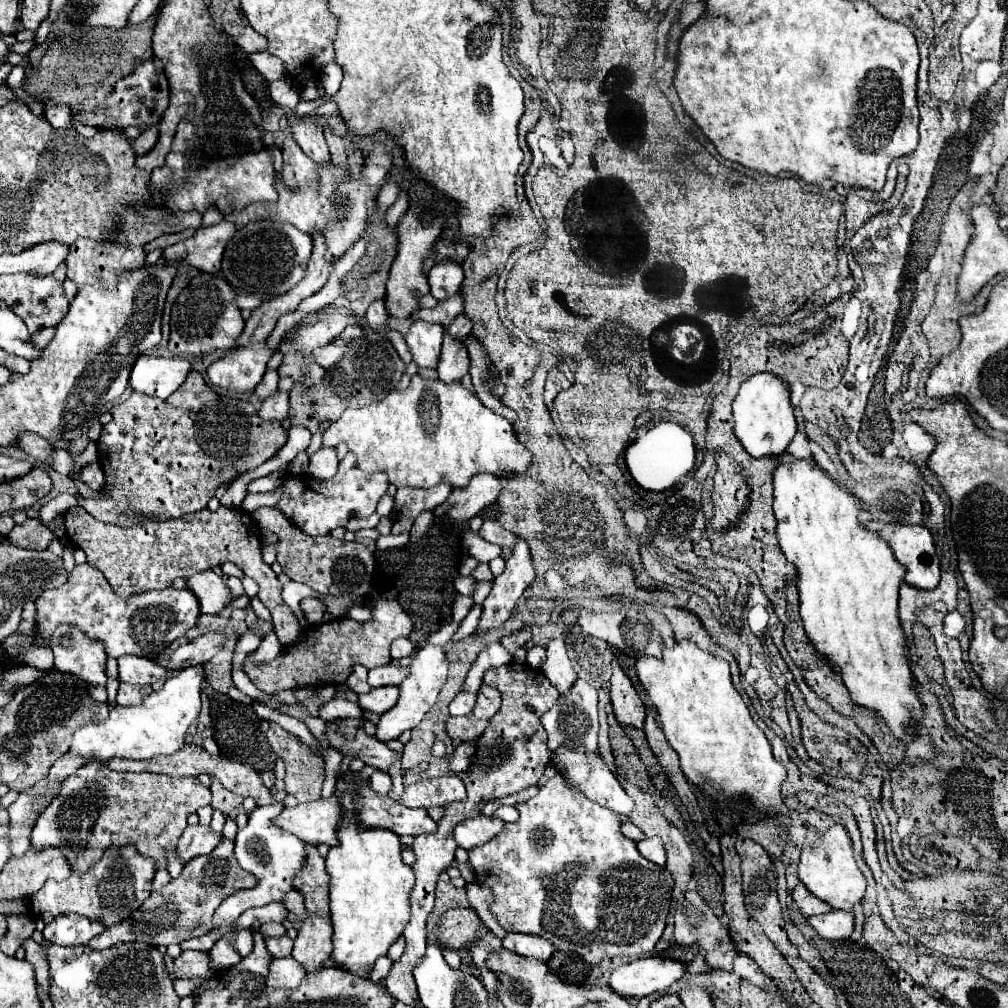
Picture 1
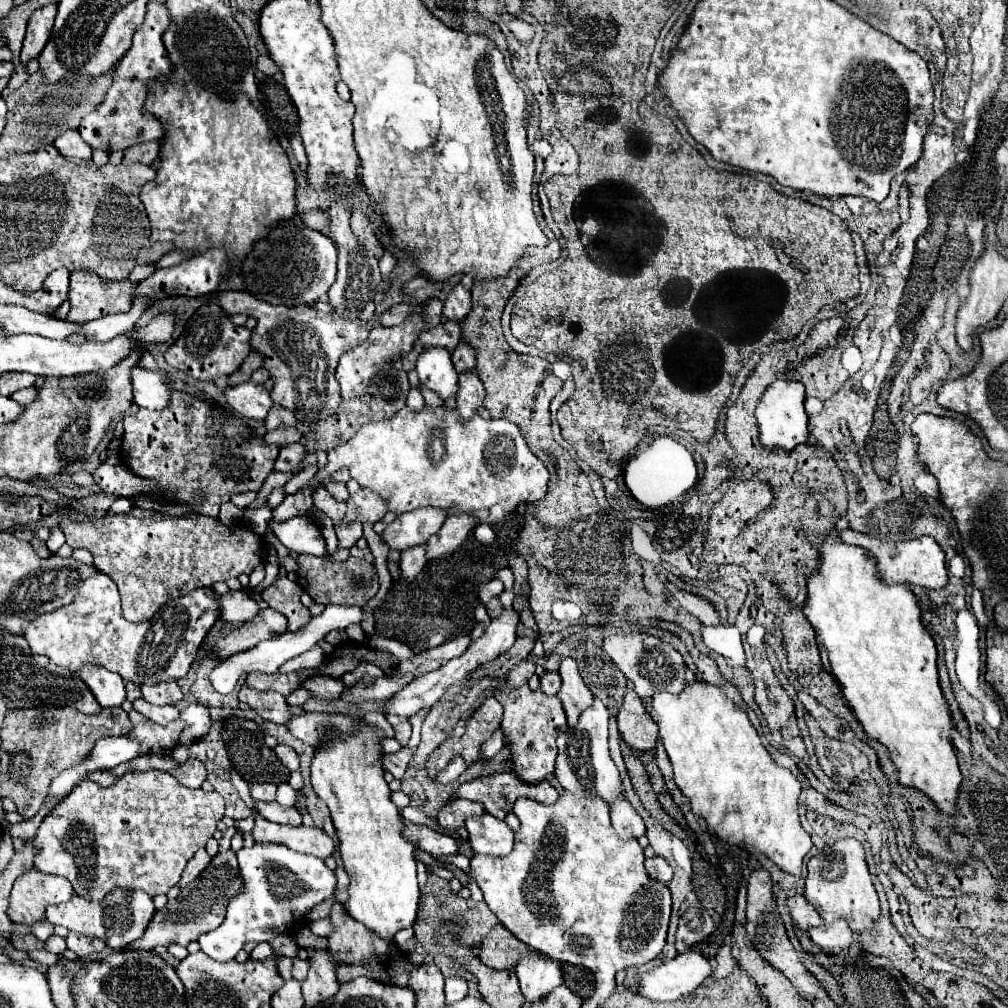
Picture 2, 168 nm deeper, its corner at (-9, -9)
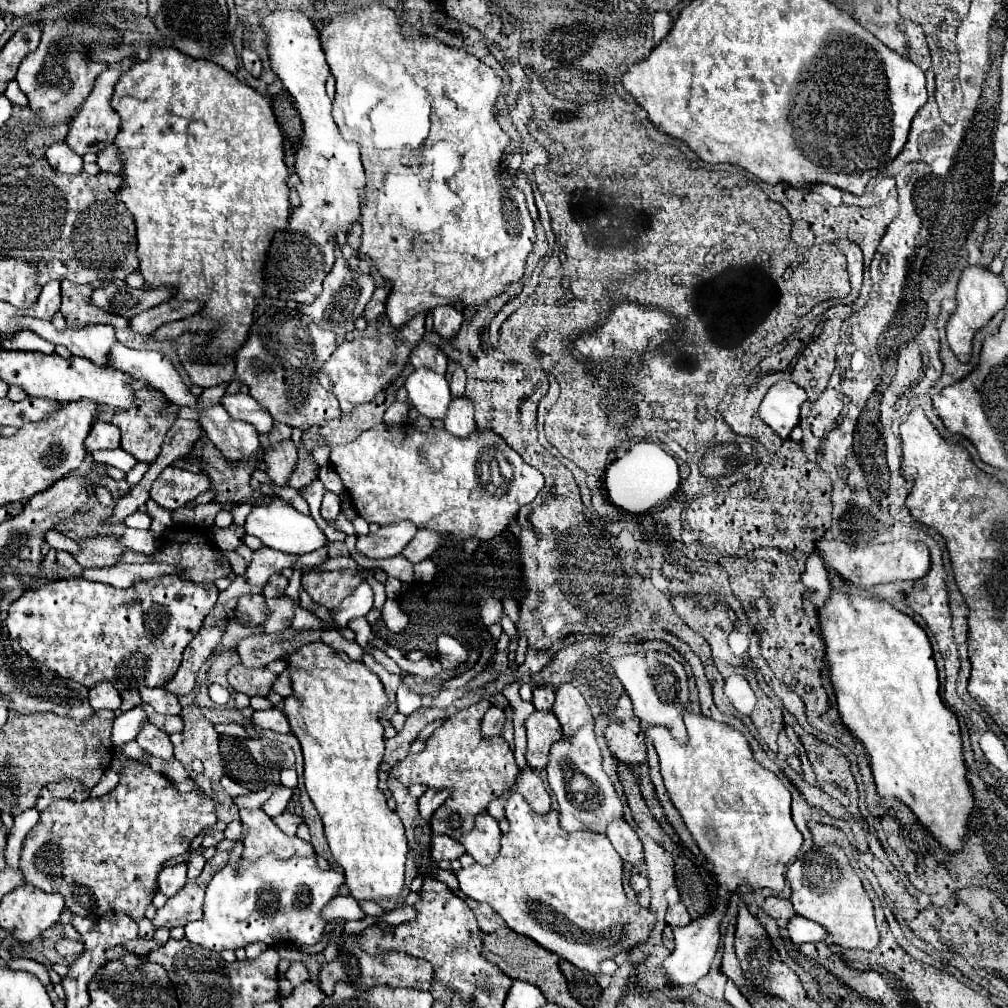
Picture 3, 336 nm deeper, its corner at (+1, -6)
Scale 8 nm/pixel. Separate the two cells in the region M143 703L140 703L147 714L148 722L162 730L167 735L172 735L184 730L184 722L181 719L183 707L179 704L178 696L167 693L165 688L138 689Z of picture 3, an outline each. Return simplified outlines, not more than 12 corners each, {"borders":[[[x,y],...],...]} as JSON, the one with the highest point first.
{"borders":[[[165,688],[138,689],[158,714],[181,715],[178,696]],[[140,703],[148,722],[167,735],[181,733],[180,715],[158,714],[149,704]]]}

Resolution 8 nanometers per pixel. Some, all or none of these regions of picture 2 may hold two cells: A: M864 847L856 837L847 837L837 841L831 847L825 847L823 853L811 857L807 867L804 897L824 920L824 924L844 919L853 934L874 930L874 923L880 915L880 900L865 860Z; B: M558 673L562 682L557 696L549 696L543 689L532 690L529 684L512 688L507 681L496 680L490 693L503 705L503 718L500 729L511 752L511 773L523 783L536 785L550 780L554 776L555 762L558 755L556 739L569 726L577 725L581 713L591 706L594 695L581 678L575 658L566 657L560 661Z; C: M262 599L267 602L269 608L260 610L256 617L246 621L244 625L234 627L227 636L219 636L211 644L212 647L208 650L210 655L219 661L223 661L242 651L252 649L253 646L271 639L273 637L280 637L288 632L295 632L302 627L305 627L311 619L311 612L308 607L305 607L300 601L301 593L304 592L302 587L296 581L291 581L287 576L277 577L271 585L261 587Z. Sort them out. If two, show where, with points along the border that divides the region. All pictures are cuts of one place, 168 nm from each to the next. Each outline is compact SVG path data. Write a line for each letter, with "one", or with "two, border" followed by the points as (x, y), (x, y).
A: one
B: two, border (558, 696), (564, 709), (568, 726)
C: two, border (269, 608), (274, 608), (285, 618), (285, 628), (287, 630)

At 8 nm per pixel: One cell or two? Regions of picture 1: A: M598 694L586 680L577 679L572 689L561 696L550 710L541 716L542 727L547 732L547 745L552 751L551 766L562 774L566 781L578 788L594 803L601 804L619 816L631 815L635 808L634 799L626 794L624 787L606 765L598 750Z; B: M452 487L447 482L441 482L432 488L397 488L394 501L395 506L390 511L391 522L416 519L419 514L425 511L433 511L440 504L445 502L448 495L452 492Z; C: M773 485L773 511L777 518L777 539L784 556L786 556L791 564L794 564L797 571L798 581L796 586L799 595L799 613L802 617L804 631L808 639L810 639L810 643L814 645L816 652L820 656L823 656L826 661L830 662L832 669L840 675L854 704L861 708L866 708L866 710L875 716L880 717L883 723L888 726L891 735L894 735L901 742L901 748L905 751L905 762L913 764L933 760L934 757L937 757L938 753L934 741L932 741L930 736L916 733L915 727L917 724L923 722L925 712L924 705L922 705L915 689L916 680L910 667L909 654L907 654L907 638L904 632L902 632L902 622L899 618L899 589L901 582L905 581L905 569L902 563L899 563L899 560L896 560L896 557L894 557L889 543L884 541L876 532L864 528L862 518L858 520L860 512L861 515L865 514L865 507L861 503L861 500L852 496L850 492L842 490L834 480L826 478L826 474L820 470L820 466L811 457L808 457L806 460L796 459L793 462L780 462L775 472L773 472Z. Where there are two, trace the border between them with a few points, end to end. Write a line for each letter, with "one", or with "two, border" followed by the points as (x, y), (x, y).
A: two, border (553, 753), (562, 745), (577, 749), (584, 748), (598, 753)
B: one
C: one

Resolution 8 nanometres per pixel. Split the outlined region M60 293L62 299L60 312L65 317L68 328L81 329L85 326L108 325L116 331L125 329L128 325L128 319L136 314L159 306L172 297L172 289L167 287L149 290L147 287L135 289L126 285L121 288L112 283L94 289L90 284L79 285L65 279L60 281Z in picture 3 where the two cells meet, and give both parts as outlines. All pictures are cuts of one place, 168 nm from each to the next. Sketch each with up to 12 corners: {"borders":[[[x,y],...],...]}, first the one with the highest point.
{"borders":[[[60,281],[60,312],[70,329],[128,319],[90,305],[90,284]],[[112,283],[93,289],[90,305],[130,319],[167,302],[172,289]]]}

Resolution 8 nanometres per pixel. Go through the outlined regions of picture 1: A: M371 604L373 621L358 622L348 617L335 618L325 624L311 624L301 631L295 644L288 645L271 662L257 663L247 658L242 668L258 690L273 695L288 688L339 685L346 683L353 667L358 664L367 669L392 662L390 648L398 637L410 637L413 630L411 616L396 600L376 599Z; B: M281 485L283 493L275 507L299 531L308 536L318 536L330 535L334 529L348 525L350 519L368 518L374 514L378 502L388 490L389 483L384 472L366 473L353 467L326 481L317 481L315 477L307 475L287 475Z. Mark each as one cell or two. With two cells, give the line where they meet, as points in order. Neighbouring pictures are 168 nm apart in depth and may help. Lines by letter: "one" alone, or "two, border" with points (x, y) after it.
A: one
B: one

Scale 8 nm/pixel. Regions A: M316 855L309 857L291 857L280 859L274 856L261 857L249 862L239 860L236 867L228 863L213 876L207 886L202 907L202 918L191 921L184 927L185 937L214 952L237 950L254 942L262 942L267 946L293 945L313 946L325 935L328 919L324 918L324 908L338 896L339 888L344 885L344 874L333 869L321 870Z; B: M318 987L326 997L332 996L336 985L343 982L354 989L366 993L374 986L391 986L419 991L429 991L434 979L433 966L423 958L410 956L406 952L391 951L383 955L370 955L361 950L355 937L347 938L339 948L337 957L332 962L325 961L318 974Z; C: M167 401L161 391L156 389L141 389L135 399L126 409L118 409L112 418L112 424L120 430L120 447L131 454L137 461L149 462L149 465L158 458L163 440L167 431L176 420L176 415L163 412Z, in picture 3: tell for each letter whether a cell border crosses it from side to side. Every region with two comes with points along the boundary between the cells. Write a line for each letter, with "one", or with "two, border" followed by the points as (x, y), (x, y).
A: one
B: one
C: one

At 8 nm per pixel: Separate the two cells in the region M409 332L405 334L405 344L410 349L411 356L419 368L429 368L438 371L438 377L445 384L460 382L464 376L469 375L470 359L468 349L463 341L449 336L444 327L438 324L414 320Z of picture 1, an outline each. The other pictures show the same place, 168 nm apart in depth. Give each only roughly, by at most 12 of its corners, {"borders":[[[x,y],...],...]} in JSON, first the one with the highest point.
{"borders":[[[414,320],[405,344],[419,368],[436,369],[445,329]],[[444,333],[435,369],[445,384],[469,375],[463,341]]]}

